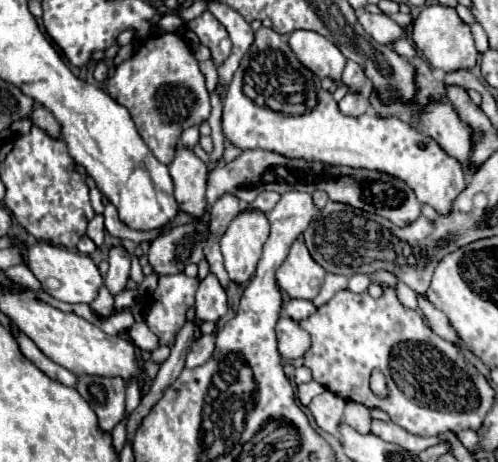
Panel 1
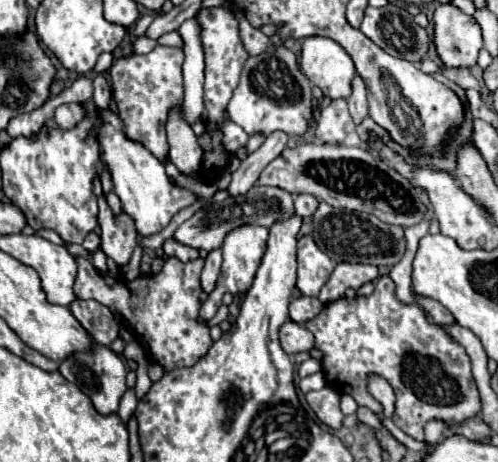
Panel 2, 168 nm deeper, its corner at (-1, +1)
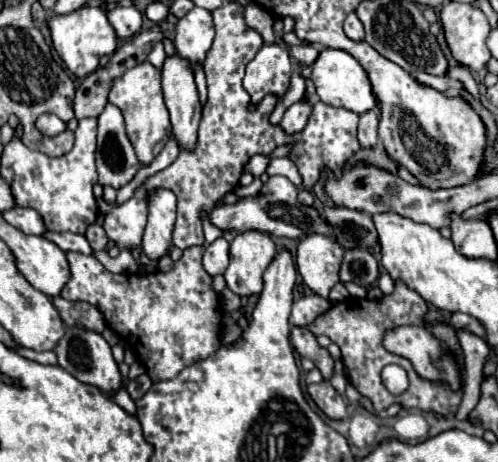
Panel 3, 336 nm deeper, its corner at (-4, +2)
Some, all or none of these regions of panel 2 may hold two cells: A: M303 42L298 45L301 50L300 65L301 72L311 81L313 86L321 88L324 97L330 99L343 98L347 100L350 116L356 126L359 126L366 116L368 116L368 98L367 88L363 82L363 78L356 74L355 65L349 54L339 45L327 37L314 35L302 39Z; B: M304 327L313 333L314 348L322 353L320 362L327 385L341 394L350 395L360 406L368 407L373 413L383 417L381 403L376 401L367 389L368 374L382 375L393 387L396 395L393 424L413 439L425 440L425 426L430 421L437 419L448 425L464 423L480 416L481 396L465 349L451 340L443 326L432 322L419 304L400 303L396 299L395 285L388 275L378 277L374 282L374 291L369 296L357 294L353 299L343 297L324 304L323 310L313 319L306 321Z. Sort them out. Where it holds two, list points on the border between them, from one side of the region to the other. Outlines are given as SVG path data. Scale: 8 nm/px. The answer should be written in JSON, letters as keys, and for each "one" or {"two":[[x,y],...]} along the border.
{"A":{"two":[[356,74],[351,80],[351,90],[346,99]]},"B":"one"}

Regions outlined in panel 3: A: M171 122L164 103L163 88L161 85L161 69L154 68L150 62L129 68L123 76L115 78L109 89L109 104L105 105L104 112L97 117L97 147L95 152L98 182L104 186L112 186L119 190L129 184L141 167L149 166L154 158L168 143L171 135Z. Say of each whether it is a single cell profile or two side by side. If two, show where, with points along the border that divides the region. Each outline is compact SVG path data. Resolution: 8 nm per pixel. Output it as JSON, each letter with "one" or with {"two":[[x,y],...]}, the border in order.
{"A":{"two":[[109,103],[111,102],[121,113],[129,142],[142,165]]}}

